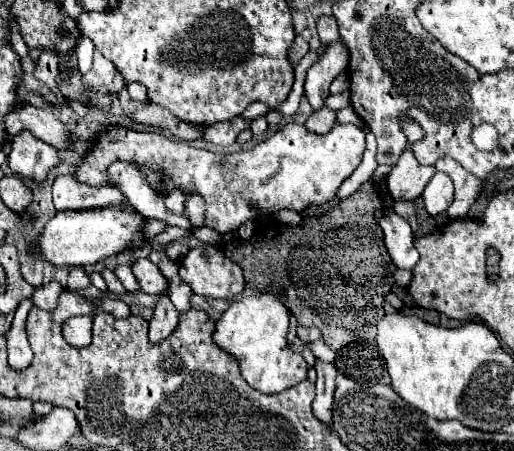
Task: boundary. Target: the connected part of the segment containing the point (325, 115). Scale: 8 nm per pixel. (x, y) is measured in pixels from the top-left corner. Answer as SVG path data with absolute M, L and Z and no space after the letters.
M328 108L312 112L312 116L306 120L306 128L314 134L328 134L334 124L336 124L336 112Z

